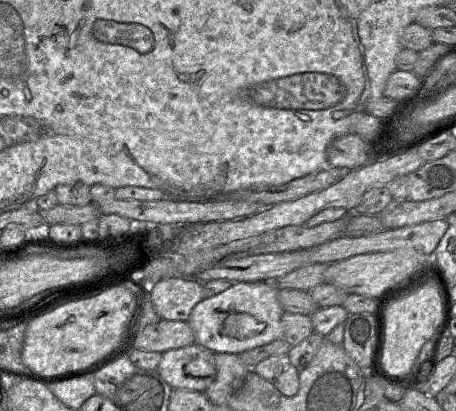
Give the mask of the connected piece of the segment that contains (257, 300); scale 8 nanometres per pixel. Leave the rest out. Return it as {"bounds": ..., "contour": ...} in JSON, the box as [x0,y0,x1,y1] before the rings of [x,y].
{"bounds":[188,282,284,355],"contour":[[[235,282],[225,291],[206,297],[193,308],[188,323],[195,343],[214,353],[239,355],[282,339],[284,310],[277,299],[278,289],[267,282]]]}

